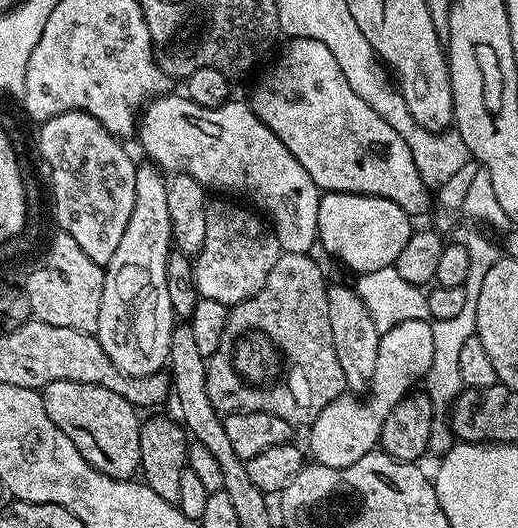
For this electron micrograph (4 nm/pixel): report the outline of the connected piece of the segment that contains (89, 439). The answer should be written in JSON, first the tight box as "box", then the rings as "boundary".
{"box":[42,381,141,481],"boundary":[[[54,381],[42,389],[45,415],[53,419],[69,439],[73,439],[73,447],[81,451],[81,455],[98,471],[109,475],[113,479],[122,481],[134,478],[139,473],[139,460],[141,459],[141,439],[139,427],[141,417],[138,417],[136,406],[130,405],[125,398],[93,383],[77,383],[76,381]]]}

